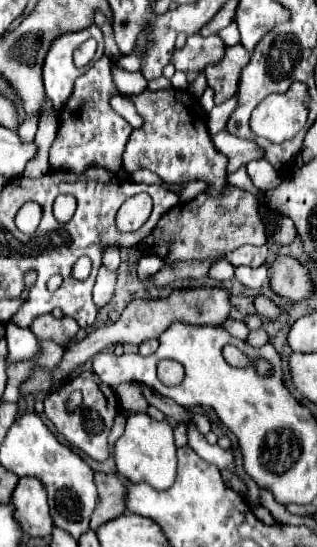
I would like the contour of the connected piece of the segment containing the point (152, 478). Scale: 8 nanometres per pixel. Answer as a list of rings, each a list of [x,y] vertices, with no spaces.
[[[132,413],[126,421],[124,435],[114,445],[116,469],[134,483],[148,483],[156,489],[168,489],[176,477],[176,445],[170,421],[156,421],[146,413]]]

